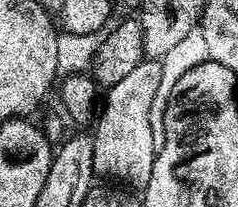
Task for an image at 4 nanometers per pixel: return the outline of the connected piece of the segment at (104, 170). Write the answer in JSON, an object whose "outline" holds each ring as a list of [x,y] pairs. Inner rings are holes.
{"outline":[[[144,59],[139,66],[131,69],[122,81],[109,87],[91,133],[93,149],[93,167],[95,175],[109,177],[111,181],[129,183],[143,189],[154,172],[156,149],[153,145],[149,122],[152,100],[161,80],[162,63],[160,60]]]}

